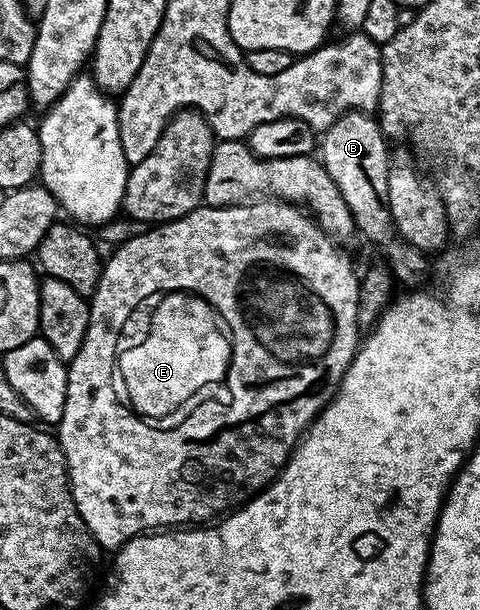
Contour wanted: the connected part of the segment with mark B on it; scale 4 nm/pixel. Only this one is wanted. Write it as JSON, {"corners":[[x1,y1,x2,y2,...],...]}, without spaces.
{"corners":[[352,110,339,116,320,136,319,158,331,181,335,181,335,189,339,189,343,201,347,201,360,238,374,243,385,254,384,262,394,280,399,279,407,289,415,289,424,284,422,278,429,267,428,256,401,238,393,224,387,201,387,177,391,166,389,147,390,140,381,131,380,122,372,114]]}

